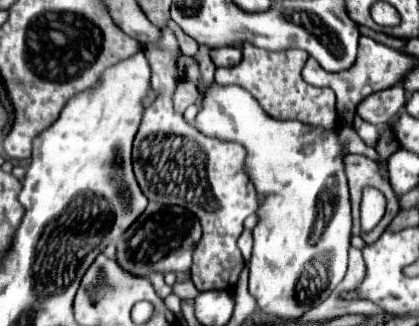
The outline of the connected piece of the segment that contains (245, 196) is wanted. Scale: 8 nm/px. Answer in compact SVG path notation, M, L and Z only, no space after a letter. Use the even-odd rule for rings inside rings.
M166 27L162 31L162 37L158 41L158 45L152 47L144 47L144 53L150 61L152 67L152 87L156 89L158 99L154 101L152 107L148 107L144 111L144 119L140 123L140 129L136 135L142 135L142 141L136 143L136 177L138 183L144 191L144 195L150 201L162 201L164 205L180 205L180 207L188 207L202 223L202 239L194 249L194 265L192 265L192 281L196 285L198 291L208 291L208 289L232 289L238 283L240 271L244 269L244 257L240 253L240 249L236 247L236 241L244 229L244 219L252 213L258 211L260 207L260 197L258 191L254 187L254 183L248 179L246 175L246 167L244 167L244 159L246 159L246 151L242 145L238 143L224 143L220 139L212 139L202 135L196 127L188 125L184 121L182 115L174 113L172 109L172 91L178 83L178 41L174 37L174 33ZM156 135L160 135L160 151L156 147ZM166 135L166 143L168 143L168 153L166 153L166 161L164 161L164 147L162 147L162 139Z

